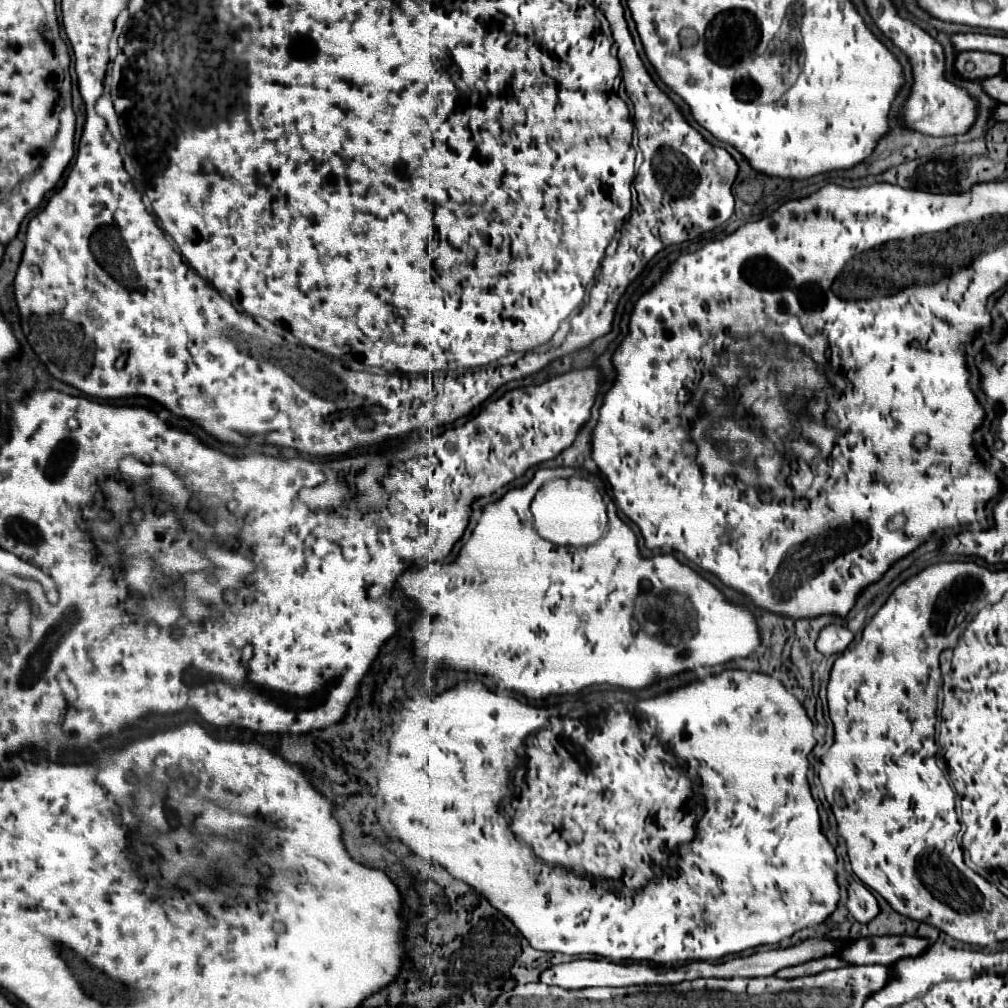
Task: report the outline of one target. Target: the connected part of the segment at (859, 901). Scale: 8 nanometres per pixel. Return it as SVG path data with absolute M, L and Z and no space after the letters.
M851 881L849 885L849 903L847 903L851 915L859 923L869 923L877 917L879 905L877 899L871 895L871 891L861 881Z

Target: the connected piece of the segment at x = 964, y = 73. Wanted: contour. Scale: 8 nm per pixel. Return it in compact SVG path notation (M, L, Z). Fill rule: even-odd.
M963 51L955 57L955 73L963 79L975 81L983 77L993 77L1001 73L1003 57L983 51Z

